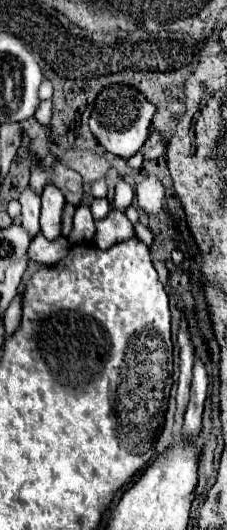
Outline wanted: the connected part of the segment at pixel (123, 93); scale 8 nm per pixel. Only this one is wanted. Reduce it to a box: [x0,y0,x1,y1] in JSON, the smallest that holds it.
[89,84,155,158]

